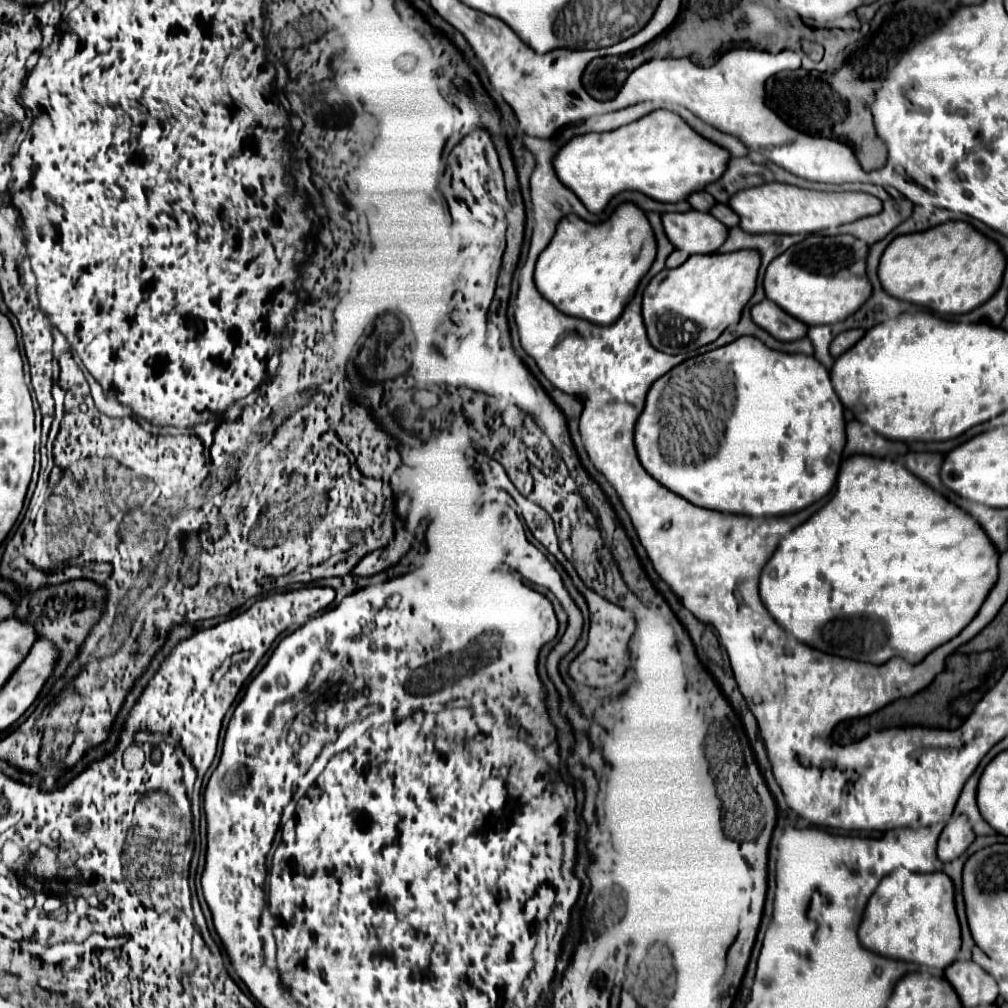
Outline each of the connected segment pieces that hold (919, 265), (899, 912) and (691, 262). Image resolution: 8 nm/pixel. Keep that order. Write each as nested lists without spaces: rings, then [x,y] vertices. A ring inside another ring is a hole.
[[[945,222],[923,232],[897,236],[883,252],[877,276],[883,290],[897,300],[927,306],[937,314],[967,314],[995,294],[1003,270],[1005,256],[993,240],[967,222]]]
[[[903,868],[887,874],[867,902],[859,926],[859,942],[885,958],[905,960],[925,968],[947,968],[961,948],[961,928],[949,876],[943,872],[917,874]]]
[[[739,250],[729,254],[711,254],[711,256],[691,256],[679,268],[661,270],[645,288],[643,292],[643,322],[647,328],[649,342],[667,354],[683,354],[697,350],[713,340],[719,334],[739,322],[743,306],[749,302],[751,294],[755,292],[755,280],[759,270],[759,252],[757,250]]]

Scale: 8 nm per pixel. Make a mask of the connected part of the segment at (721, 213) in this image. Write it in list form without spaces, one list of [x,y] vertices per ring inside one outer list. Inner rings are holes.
[[[715,204],[711,210],[709,210],[719,222],[723,222],[727,228],[733,228],[739,224],[739,216],[733,214],[733,210],[727,206],[727,204]]]

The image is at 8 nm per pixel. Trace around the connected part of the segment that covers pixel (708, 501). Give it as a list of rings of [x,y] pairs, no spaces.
[[[743,336],[737,338],[735,342],[721,346],[717,350],[711,350],[707,354],[689,358],[663,374],[649,390],[645,408],[641,416],[635,422],[635,450],[639,456],[641,466],[651,474],[659,484],[669,488],[671,492],[679,494],[687,502],[707,508],[707,510],[717,510],[717,512],[731,512],[731,514],[747,514],[747,516],[783,516],[783,514],[793,514],[809,504],[817,502],[823,498],[835,484],[837,470],[841,464],[841,452],[845,446],[845,420],[843,420],[843,406],[837,400],[837,394],[829,382],[829,372],[813,358],[805,354],[785,354],[771,350],[763,346],[761,340],[753,336]]]

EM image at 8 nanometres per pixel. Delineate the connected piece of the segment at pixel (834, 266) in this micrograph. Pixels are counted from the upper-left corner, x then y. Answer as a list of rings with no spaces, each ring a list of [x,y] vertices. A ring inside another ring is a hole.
[[[811,234],[767,266],[763,280],[765,294],[807,326],[839,322],[847,314],[853,314],[871,294],[865,276],[867,250],[869,246],[853,236]]]

